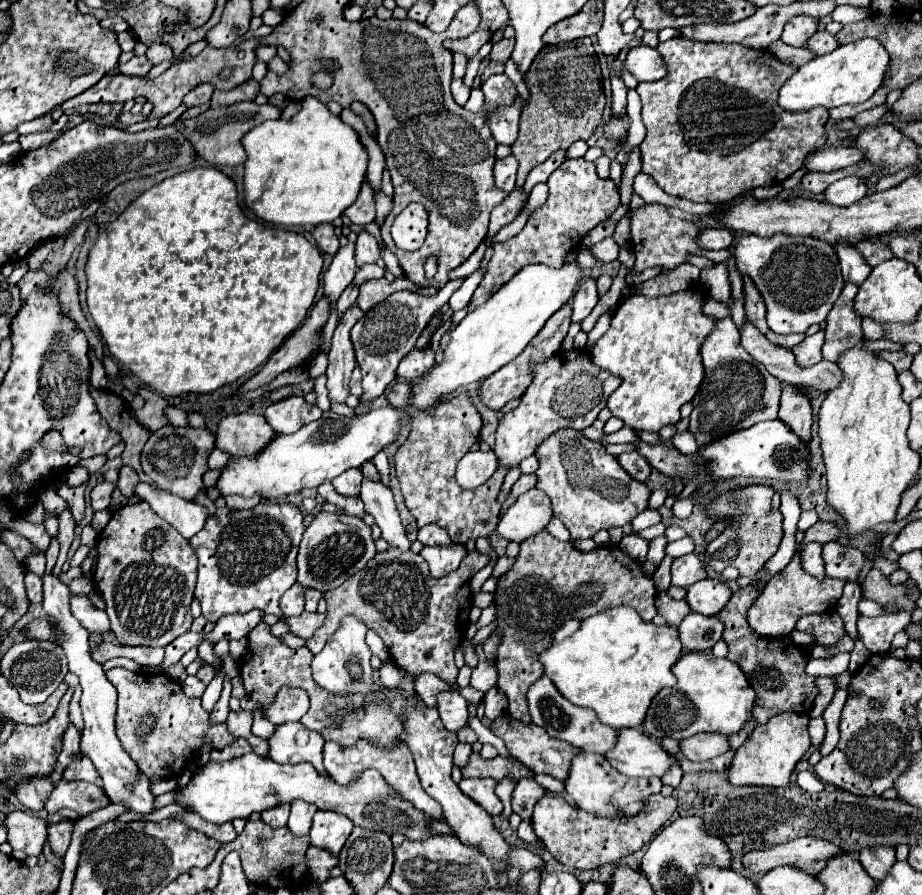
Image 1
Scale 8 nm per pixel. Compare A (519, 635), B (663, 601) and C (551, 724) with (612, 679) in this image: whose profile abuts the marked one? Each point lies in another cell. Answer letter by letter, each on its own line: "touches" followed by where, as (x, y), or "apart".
A: touches (618, 606)
B: touches (671, 625)
C: touches (579, 705)

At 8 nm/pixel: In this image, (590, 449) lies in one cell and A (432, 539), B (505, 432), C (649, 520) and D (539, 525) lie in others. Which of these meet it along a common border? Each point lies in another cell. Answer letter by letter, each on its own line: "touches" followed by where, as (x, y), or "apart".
A: apart
B: touches (556, 431)
C: touches (638, 514)
D: touches (548, 497)

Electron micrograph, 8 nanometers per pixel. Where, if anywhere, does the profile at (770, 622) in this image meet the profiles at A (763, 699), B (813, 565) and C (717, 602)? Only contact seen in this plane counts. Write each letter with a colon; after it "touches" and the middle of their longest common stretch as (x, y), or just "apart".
A: touches (753, 629)
B: touches (808, 572)
C: apart

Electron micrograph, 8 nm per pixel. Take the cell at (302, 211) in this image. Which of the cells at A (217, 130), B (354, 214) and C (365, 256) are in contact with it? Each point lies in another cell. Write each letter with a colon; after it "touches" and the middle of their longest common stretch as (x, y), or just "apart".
A: touches (249, 131)
B: touches (356, 197)
C: apart

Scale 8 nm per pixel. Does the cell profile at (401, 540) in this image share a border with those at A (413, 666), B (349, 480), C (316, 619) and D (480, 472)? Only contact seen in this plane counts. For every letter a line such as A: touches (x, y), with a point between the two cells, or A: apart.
A: touches (399, 549)
B: touches (360, 486)
C: apart
D: apart

